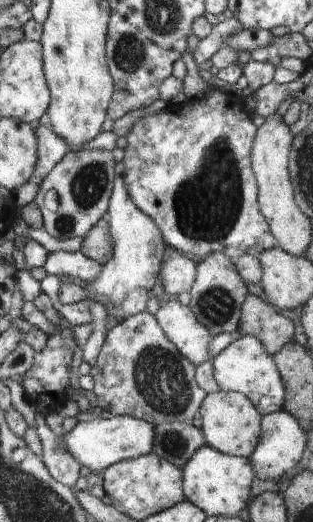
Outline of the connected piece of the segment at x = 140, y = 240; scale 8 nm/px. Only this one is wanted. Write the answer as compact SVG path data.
M116 175L113 182L113 191L106 214L109 233L113 240L112 258L102 265L97 278L90 283L87 282L82 289L86 294L85 300L100 302L99 300L104 298L111 301L114 308L121 310L124 318L128 318L147 311L148 291L154 286L169 248L156 225L132 204L121 175Z

